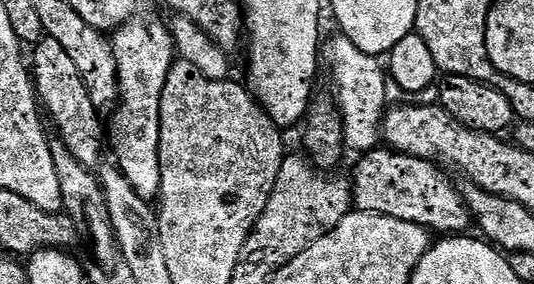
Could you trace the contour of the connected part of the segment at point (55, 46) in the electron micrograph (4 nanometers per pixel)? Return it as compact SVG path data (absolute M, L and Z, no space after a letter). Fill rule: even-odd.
M47 36L45 40L40 41L39 44L33 45L32 52L34 52L34 88L38 91L38 96L42 99L41 107L44 109L46 107L45 115L48 117L50 115L50 120L52 123L58 127L58 132L56 132L57 137L61 139L66 146L68 146L68 150L72 154L72 158L76 158L76 162L80 162L84 165L85 168L94 170L99 167L103 163L102 159L102 144L104 148L104 120L101 120L100 117L100 109L98 109L95 104L92 102L92 98L88 94L88 86L84 86L84 78L80 78L80 70L76 70L76 62L72 62L72 58L68 58L68 50L64 50L64 46L60 46L60 42L56 42L56 38L52 38L51 36Z

